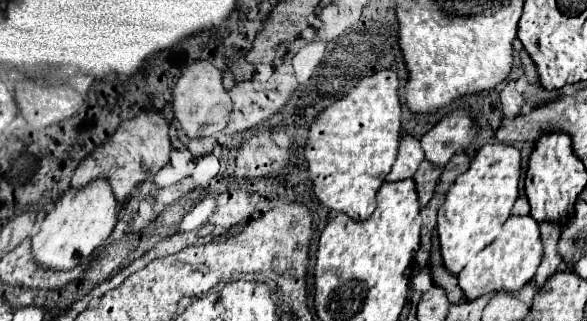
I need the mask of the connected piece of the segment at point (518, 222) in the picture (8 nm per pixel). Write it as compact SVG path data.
M512 215L498 235L498 239L482 249L460 273L458 273L458 285L464 291L468 299L476 299L486 293L498 293L498 291L520 291L536 273L542 259L542 243L540 243L540 231L538 223L526 215L516 217Z

